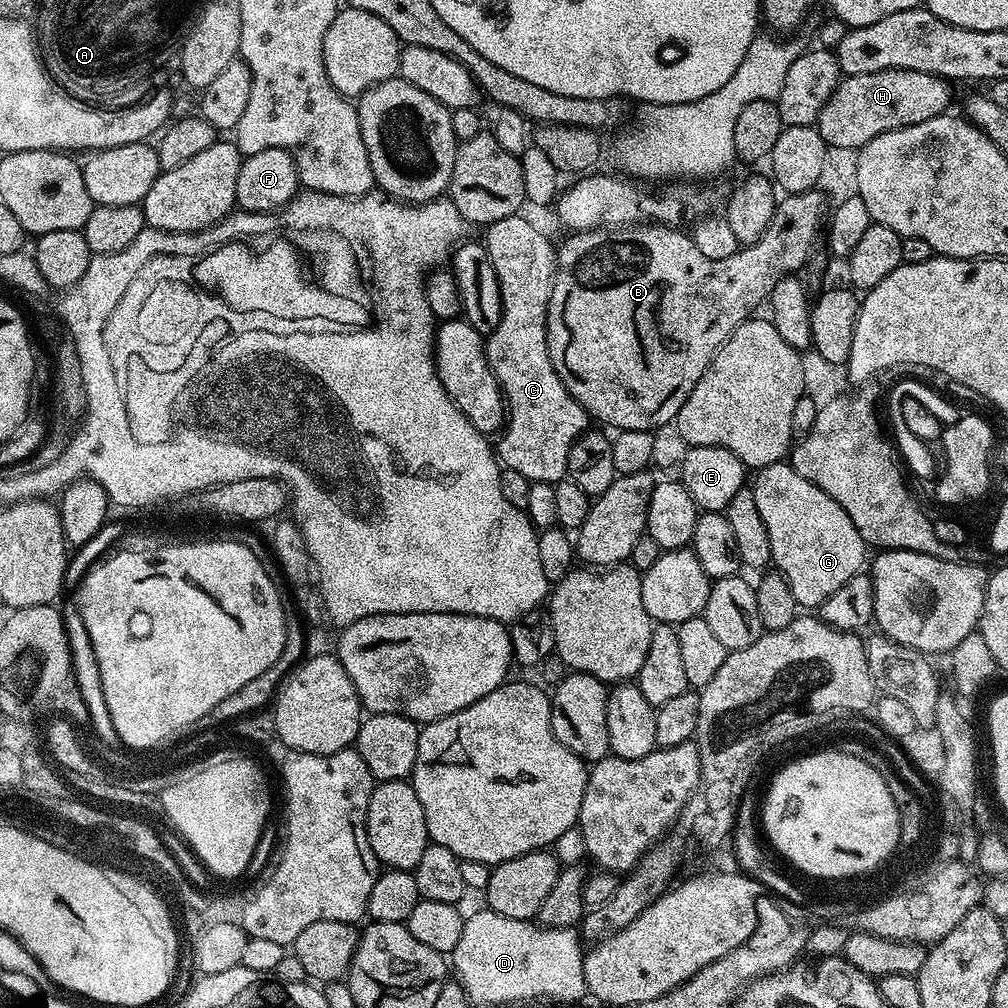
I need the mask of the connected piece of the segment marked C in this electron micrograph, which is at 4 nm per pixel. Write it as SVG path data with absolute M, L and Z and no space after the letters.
M524 214L507 216L489 224L485 232L488 233L482 237L482 243L490 254L490 262L494 262L502 294L502 318L495 330L486 337L488 365L498 378L506 405L506 419L498 436L500 441L495 441L494 451L504 468L518 470L518 474L522 474L533 484L554 486L568 475L570 446L574 446L578 437L590 428L588 411L573 398L566 386L562 386L562 378L558 378L550 362L548 307L552 293L552 275L556 273L558 248L555 243L552 245L547 234L542 229L535 228Z

